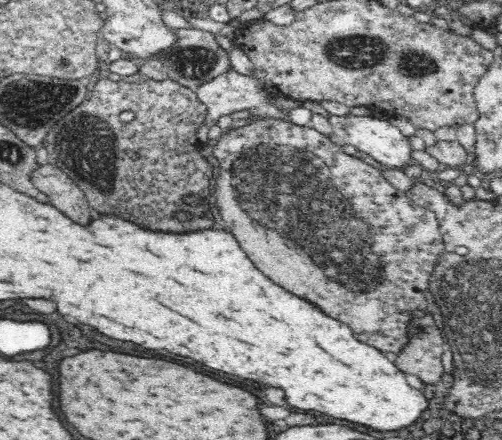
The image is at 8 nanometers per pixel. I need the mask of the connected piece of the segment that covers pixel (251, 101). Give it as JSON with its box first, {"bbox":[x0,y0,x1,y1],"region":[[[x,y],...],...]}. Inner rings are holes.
{"bbox":[193,65,291,143],"region":[[[229,65],[229,69],[225,69],[223,73],[217,75],[215,79],[202,83],[199,87],[195,87],[193,92],[197,94],[197,99],[206,107],[206,118],[204,124],[198,129],[197,138],[202,143],[208,140],[208,129],[213,125],[213,122],[217,122],[223,115],[231,115],[235,111],[246,111],[251,115],[251,119],[258,118],[273,118],[281,119],[286,122],[291,122],[289,119],[289,113],[283,113],[283,110],[277,109],[273,103],[268,99],[269,93],[263,87],[263,84],[259,83],[257,78],[248,73],[242,73],[237,69],[233,69]]]}

